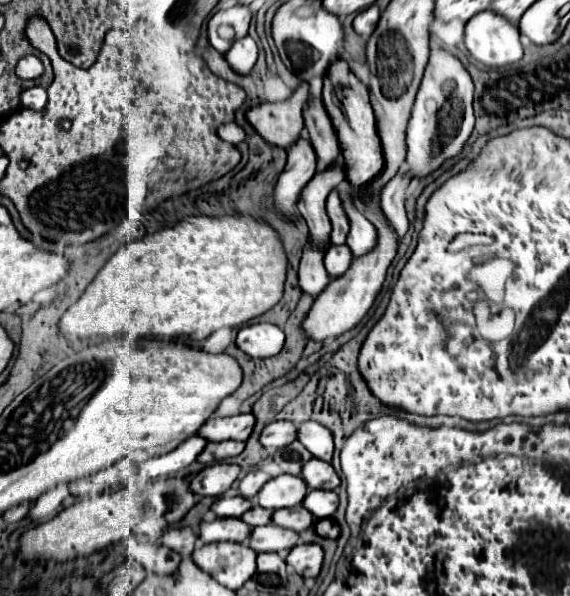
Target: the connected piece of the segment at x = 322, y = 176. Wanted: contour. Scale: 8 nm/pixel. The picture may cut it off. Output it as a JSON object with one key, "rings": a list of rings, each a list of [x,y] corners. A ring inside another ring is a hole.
{"rings":[[[340,161],[332,163],[328,169],[316,173],[298,197],[298,213],[306,219],[310,227],[310,239],[316,245],[328,245],[330,239],[330,219],[326,215],[324,203],[332,189],[346,179],[344,165]]]}

